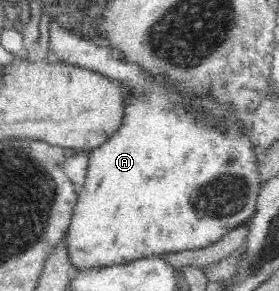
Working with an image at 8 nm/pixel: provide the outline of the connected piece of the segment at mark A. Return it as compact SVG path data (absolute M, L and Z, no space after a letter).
M51 19L49 28L49 50L53 52L57 60L67 63L76 67L87 68L91 71L101 73L115 81L121 81L127 91L129 91L129 98L125 100L125 108L123 108L123 120L121 124L107 140L95 149L89 151L90 161L87 176L82 186L78 191L78 199L74 208L74 213L68 228L67 236L67 249L69 249L69 259L73 270L83 269L99 269L109 266L114 266L122 263L131 263L132 261L144 258L161 255L172 254L172 252L181 252L185 250L200 250L212 246L218 242L227 233L236 230L239 226L243 225L253 218L256 211L256 200L258 192L260 191L260 176L258 173L258 155L259 152L254 144L250 141L250 135L244 132L244 128L237 121L238 116L232 110L225 107L225 104L219 104L216 100L208 98L208 96L191 97L190 94L180 94L180 92L173 92L170 86L165 84L160 78L150 76L146 70L143 70L137 64L127 62L119 56L110 46L98 46L92 39L84 39L77 33L77 29L66 29L61 27L54 19Z

